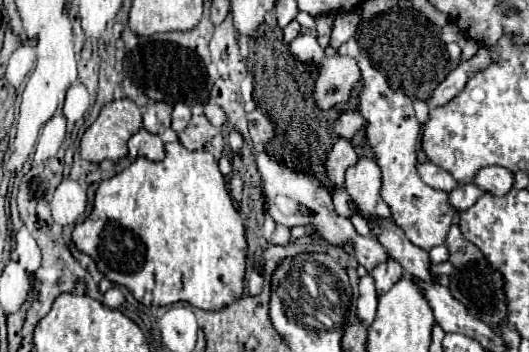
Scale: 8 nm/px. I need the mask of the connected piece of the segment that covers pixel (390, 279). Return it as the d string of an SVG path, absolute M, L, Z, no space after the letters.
M389 260L385 264L379 264L371 274L375 280L377 296L381 296L381 294L385 294L385 290L389 290L389 286L393 286L403 276L403 270L395 260Z

